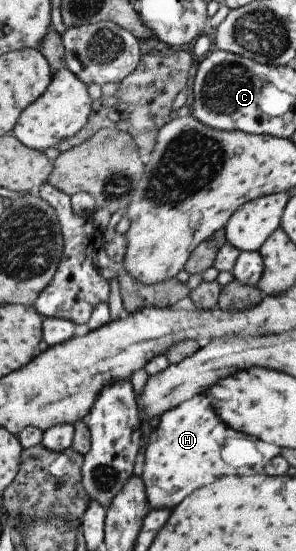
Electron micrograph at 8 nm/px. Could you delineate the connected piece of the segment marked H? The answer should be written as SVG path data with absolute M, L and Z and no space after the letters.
M206 393L197 394L191 399L182 401L173 409L163 412L159 416L159 422L154 426L146 439L146 446L143 451L143 466L141 481L144 483L146 500L151 510L161 508L172 509L189 495L193 490L211 483L221 476L253 475L253 471L261 471L269 457L276 456L280 448L276 445L259 441L259 439L245 435L244 433L232 430L227 427L214 412L214 399L209 401Z

